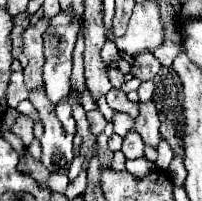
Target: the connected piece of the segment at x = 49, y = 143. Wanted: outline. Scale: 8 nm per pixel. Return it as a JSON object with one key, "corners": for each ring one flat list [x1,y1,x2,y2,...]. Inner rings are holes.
{"corners":[[44,90,30,92,28,100,34,104,34,108,40,114,40,120,44,124,44,136,40,138,42,144,42,164,54,172,54,174,66,174,68,162,72,162,72,136,68,136,62,130,62,124,58,122,54,114,54,104,46,98]]}

